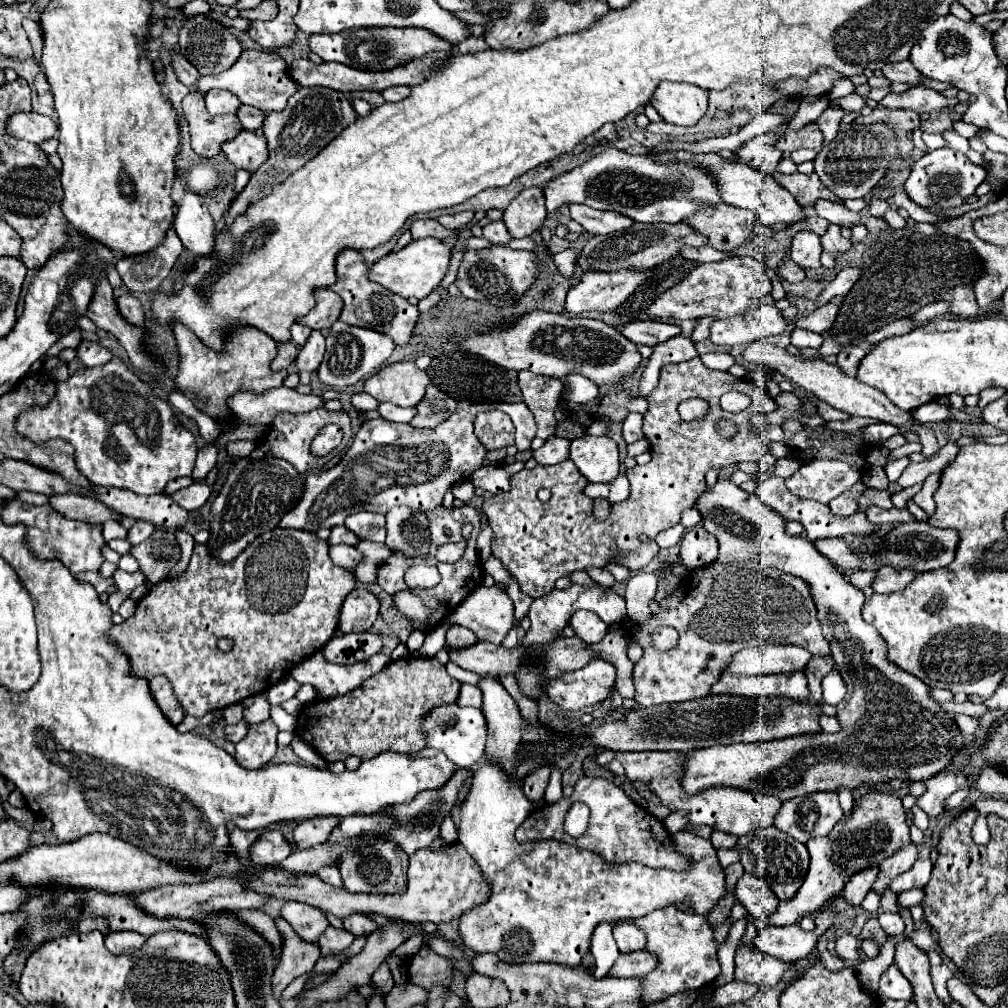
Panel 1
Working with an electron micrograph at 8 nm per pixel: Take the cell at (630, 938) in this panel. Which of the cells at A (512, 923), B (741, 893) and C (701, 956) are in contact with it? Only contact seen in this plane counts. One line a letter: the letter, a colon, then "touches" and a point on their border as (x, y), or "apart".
A: touches (622, 920)
B: apart
C: touches (641, 931)

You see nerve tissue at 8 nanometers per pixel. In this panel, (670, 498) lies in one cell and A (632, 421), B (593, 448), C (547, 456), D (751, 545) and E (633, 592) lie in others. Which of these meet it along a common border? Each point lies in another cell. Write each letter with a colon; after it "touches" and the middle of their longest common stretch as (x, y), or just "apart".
A: touches (642, 425)
B: touches (579, 470)
C: touches (553, 464)
D: touches (699, 495)
E: touches (639, 570)

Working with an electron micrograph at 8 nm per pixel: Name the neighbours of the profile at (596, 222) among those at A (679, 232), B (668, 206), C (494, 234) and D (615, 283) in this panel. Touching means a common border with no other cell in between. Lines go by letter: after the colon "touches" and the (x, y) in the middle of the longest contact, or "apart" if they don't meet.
A: touches (613, 232)
B: touches (603, 210)
C: apart
D: apart

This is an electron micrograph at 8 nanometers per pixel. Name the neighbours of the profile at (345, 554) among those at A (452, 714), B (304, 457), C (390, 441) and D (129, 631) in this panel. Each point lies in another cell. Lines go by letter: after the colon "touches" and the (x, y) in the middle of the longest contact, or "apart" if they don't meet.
A: apart
B: apart
C: apart
D: touches (336, 563)

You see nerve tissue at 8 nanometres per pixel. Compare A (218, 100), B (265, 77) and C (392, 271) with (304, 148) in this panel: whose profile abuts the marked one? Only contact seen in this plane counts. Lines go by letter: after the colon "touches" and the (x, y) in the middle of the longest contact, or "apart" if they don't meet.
A: apart
B: touches (285, 104)
C: apart

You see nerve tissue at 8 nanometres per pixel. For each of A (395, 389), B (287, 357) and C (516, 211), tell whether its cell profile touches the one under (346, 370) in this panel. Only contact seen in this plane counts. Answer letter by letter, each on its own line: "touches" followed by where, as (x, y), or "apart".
A: touches (374, 373)
B: apart
C: apart

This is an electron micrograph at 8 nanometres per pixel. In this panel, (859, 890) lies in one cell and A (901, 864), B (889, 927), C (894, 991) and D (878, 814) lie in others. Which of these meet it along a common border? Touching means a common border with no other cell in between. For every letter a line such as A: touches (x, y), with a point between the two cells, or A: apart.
A: touches (876, 879)
B: apart
C: apart
D: touches (855, 874)

